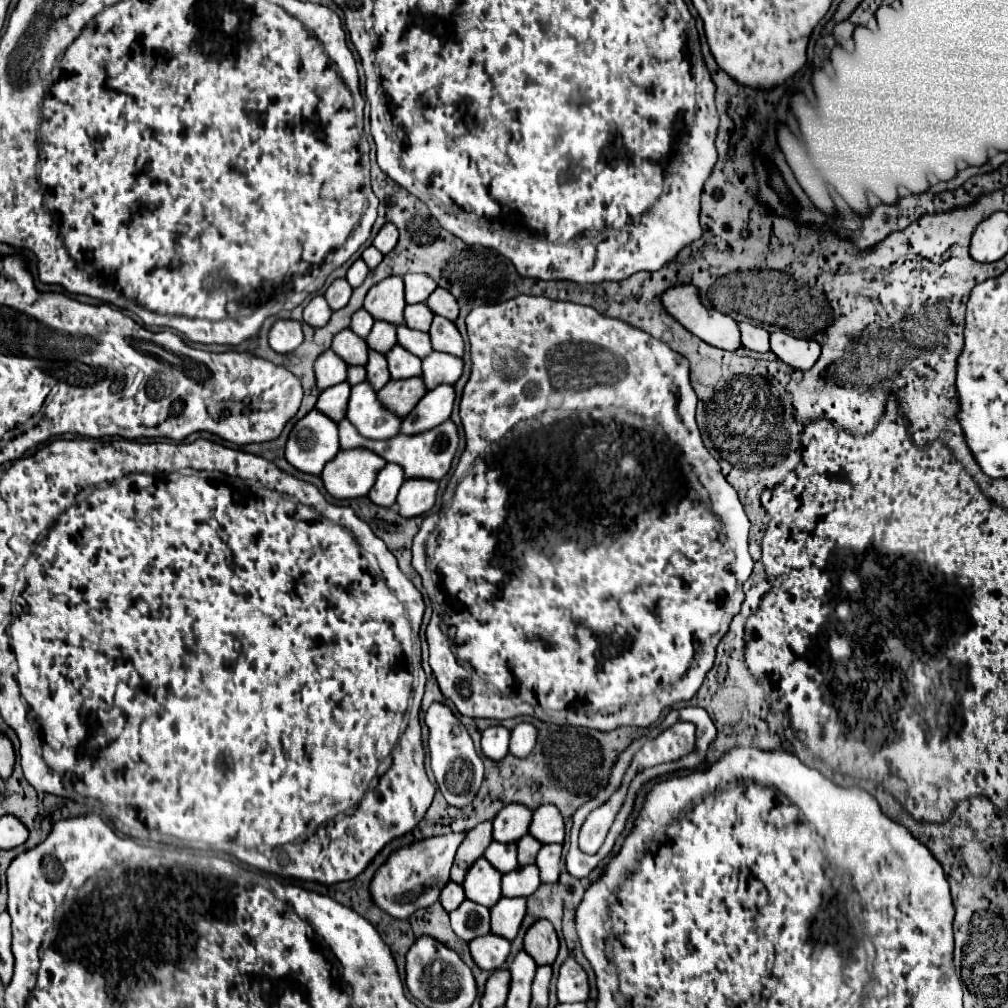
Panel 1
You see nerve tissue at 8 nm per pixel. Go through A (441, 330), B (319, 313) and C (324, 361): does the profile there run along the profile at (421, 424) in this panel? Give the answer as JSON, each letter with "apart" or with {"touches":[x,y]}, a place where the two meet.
{"A":"apart","B":"apart","C":"apart"}

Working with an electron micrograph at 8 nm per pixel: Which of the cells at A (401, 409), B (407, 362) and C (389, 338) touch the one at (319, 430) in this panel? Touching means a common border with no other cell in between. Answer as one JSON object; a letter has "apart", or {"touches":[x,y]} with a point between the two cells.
{"A":"apart","B":"apart","C":"apart"}

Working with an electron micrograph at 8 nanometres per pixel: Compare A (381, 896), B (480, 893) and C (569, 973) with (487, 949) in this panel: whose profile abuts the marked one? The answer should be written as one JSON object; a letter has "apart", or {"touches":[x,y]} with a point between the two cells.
{"A":"apart","B":"apart","C":"apart"}

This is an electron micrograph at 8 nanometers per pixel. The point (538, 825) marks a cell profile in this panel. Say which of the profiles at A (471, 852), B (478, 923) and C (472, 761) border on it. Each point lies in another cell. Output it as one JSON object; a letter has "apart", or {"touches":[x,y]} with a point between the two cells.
{"A":"apart","B":"apart","C":"apart"}

